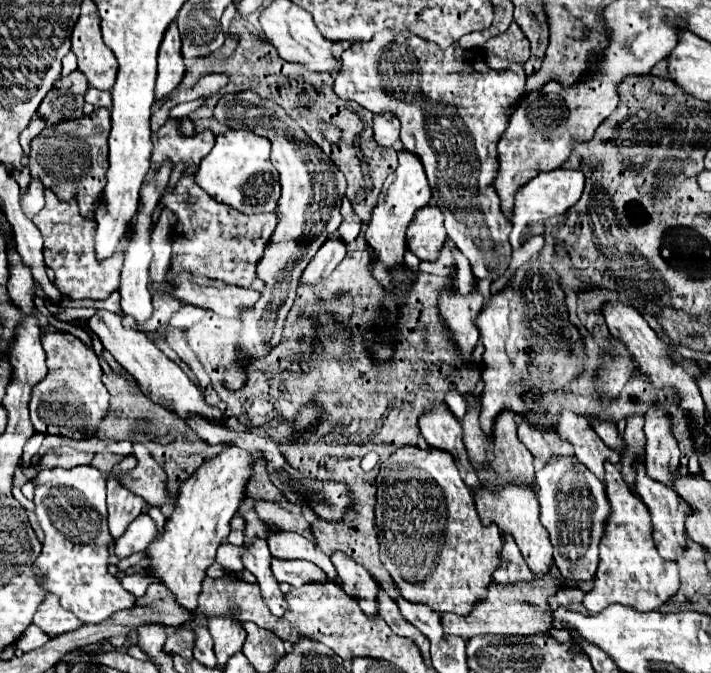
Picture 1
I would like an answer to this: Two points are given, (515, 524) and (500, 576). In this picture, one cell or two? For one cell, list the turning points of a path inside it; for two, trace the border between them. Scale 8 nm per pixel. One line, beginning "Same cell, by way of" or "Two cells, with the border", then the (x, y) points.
Two cells, with the border (502, 535), (511, 535), (512, 539), (515, 539), (521, 554), (523, 554), (524, 559), (527, 561), (528, 567), (537, 576)

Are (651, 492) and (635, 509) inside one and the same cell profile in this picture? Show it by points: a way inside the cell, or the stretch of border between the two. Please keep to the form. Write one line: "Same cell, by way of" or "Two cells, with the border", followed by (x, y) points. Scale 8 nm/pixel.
Two cells, with the border (634, 489), (636, 495), (641, 497), (641, 500), (643, 500), (648, 508), (651, 517), (653, 542), (657, 547), (659, 556), (668, 561), (676, 561)

